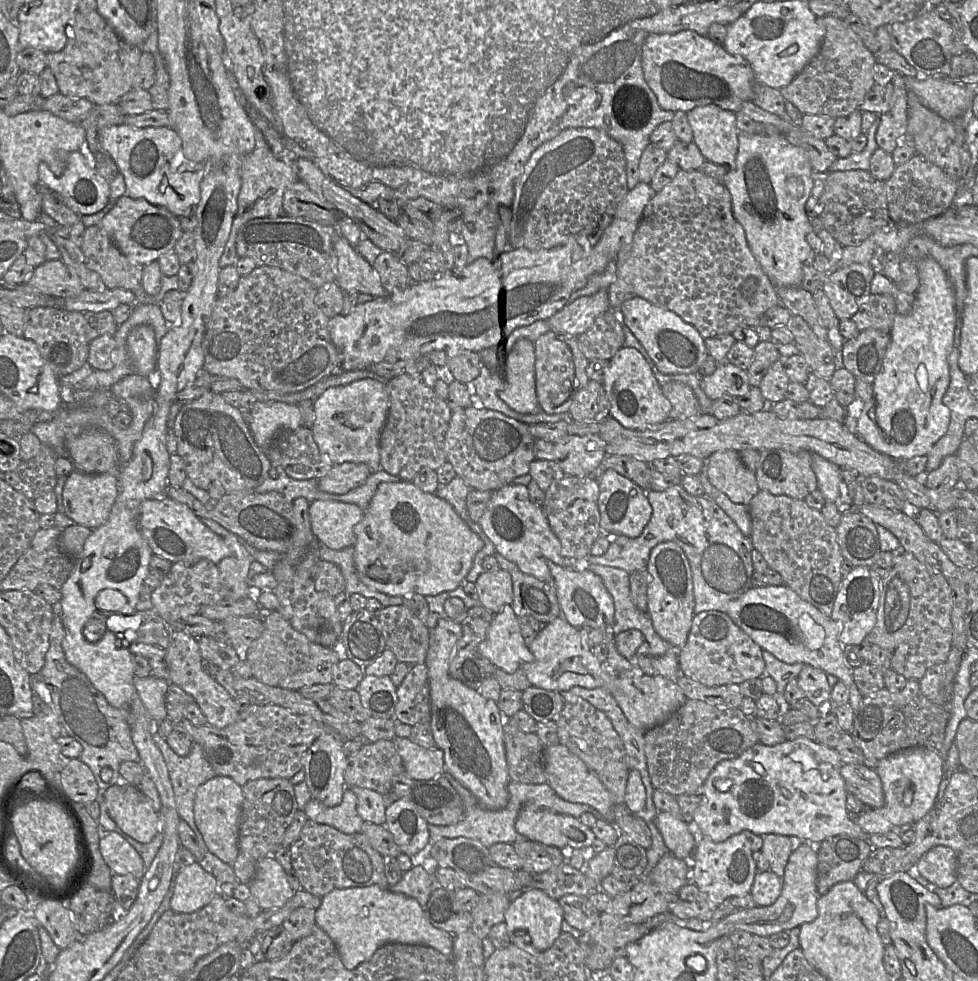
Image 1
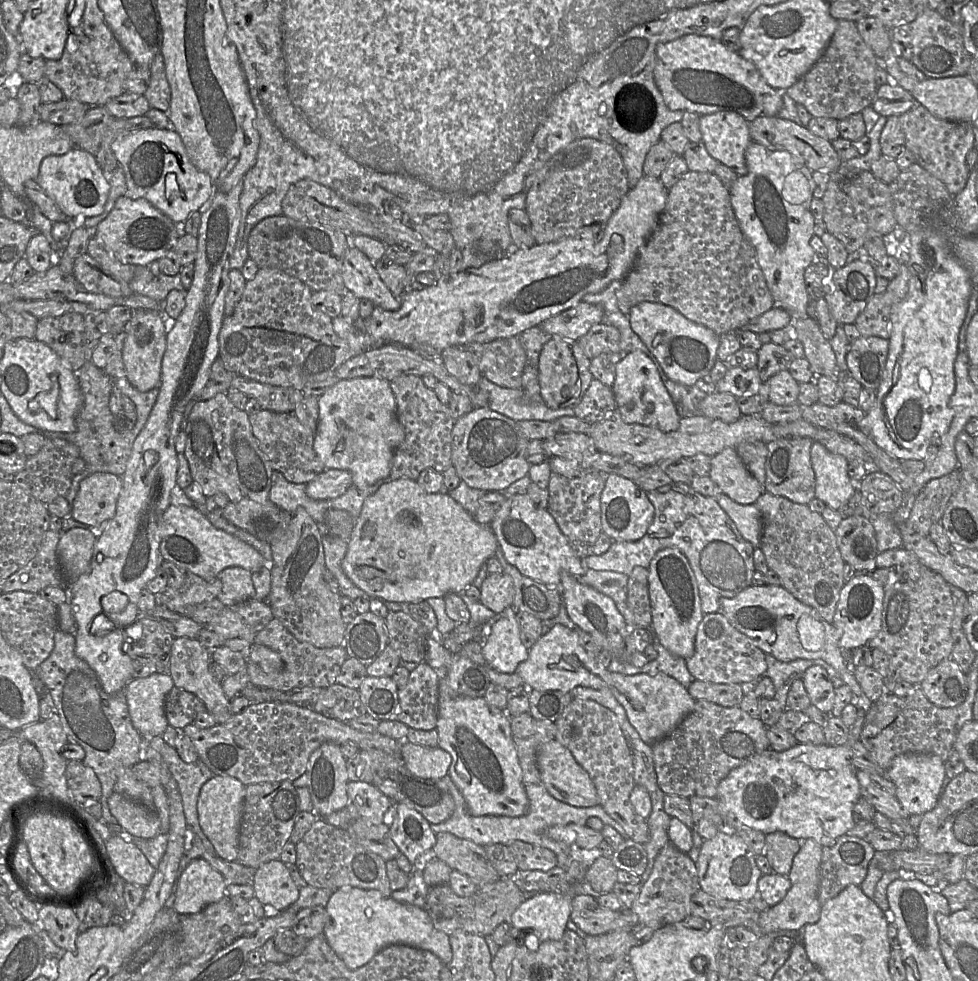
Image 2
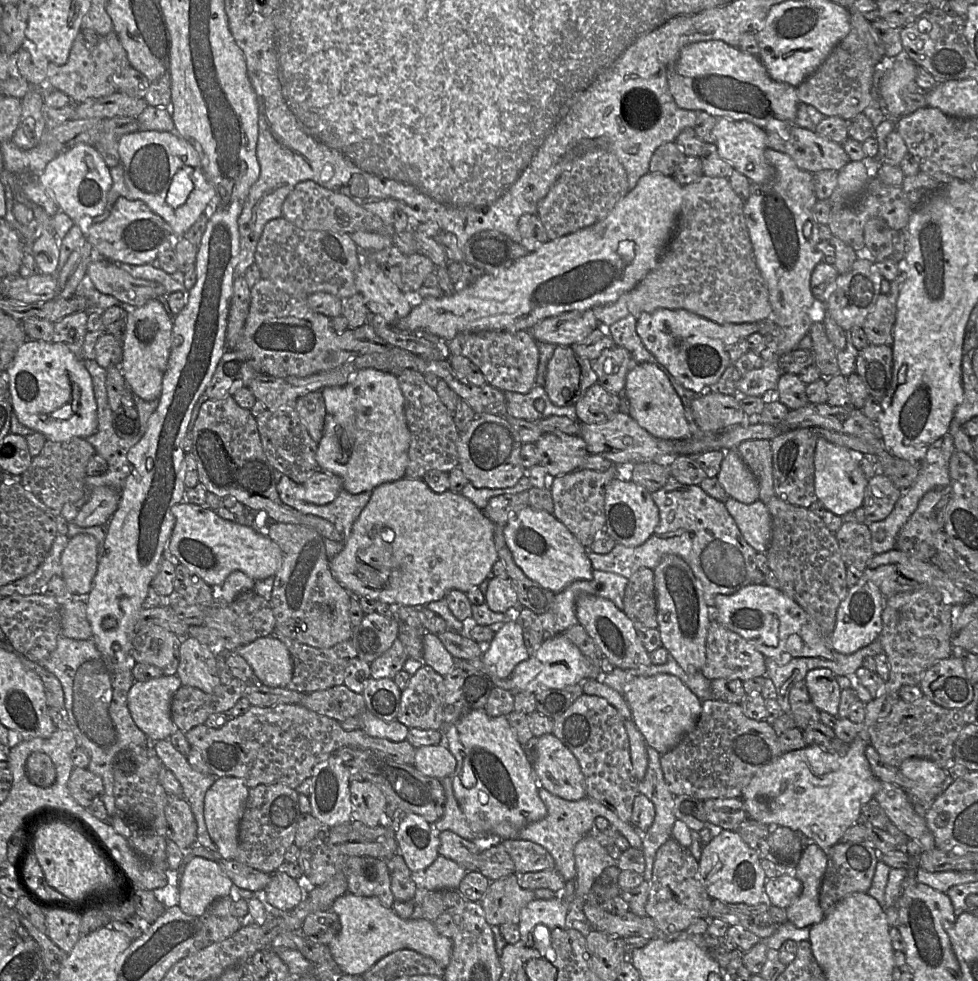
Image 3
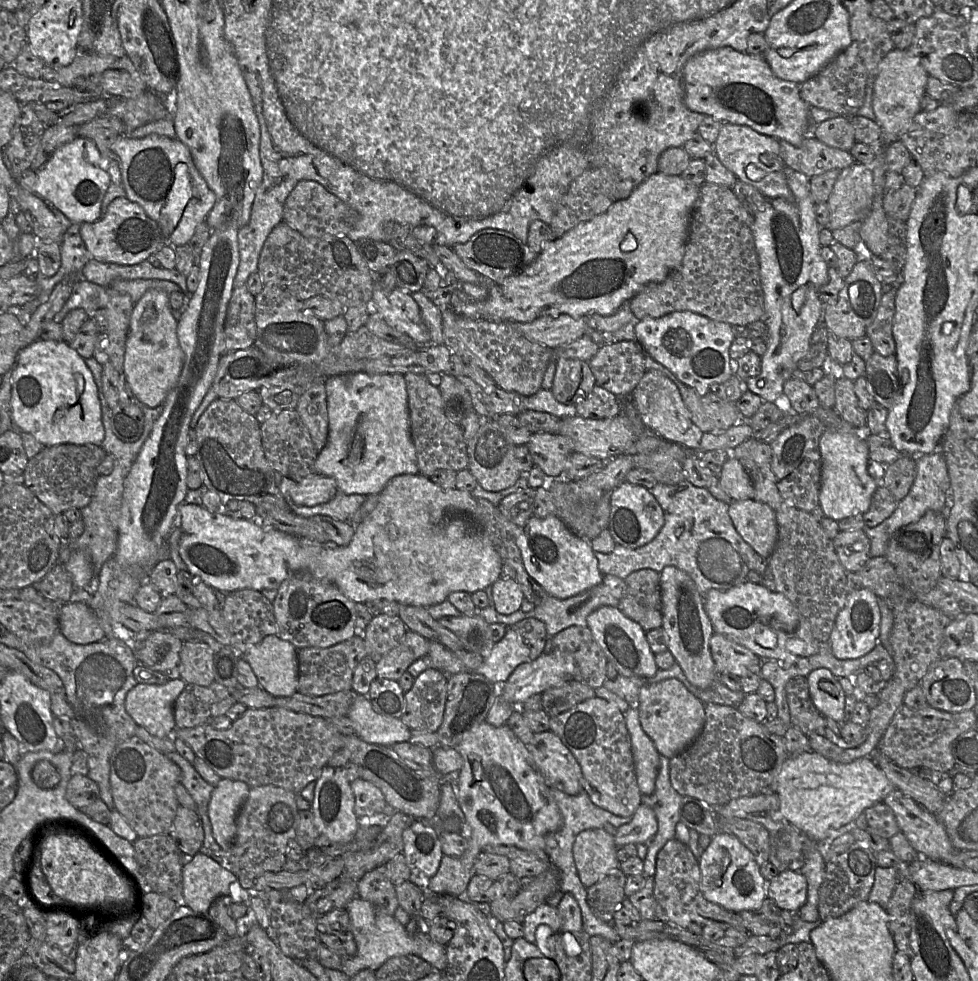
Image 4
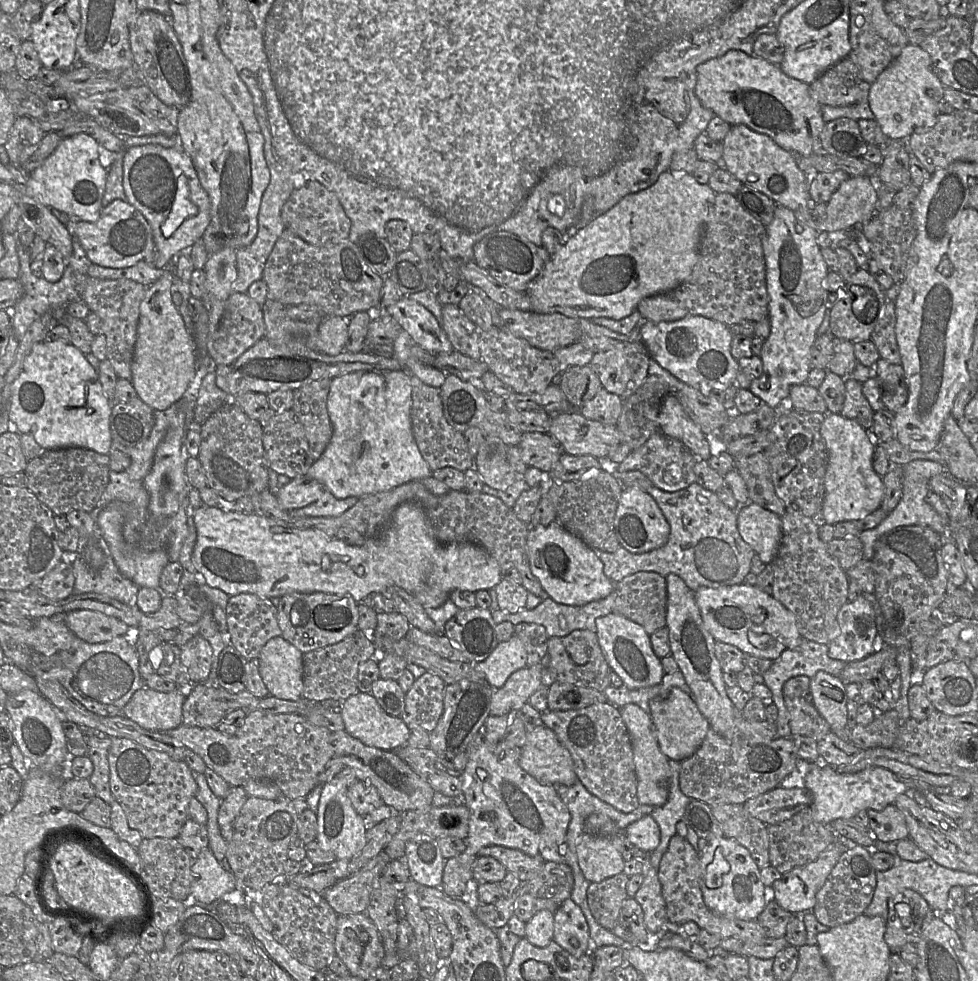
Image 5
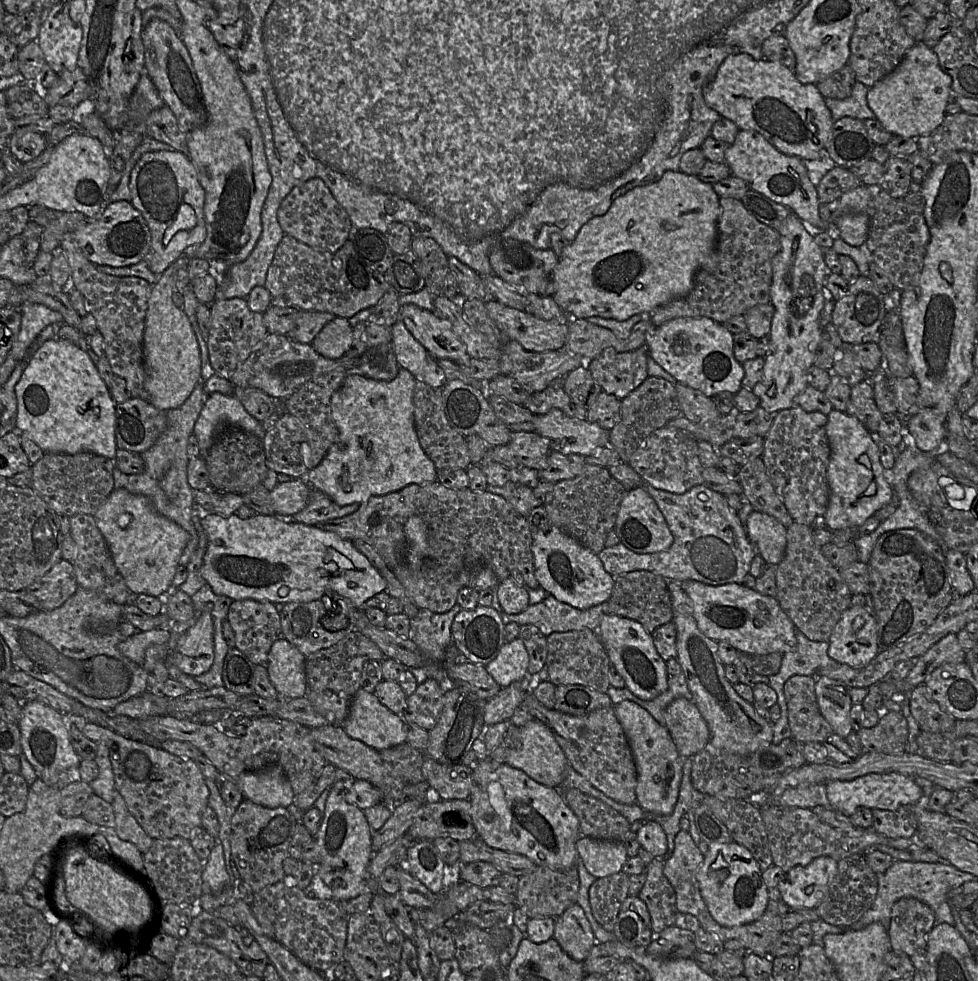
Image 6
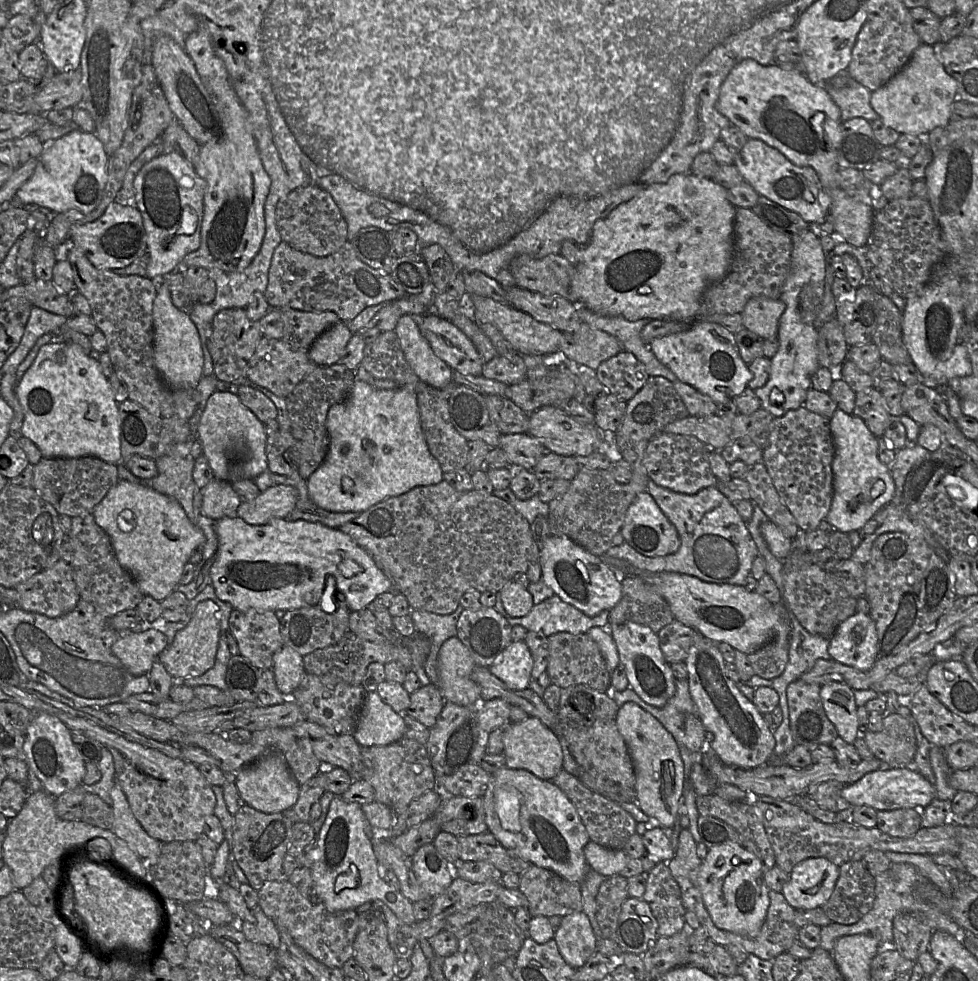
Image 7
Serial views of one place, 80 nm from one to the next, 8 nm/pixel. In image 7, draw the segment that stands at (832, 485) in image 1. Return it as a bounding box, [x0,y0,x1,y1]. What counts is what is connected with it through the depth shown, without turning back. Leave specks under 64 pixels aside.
[825,408,894,531]

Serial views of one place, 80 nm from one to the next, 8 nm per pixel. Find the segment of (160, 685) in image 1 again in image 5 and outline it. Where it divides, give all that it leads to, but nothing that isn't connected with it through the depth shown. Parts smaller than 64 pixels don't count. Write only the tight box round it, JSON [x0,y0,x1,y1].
[123,687,187,732]

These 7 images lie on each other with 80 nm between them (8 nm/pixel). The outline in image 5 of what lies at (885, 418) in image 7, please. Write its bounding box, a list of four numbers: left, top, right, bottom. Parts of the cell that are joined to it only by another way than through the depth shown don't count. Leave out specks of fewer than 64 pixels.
[840,378,874,431]

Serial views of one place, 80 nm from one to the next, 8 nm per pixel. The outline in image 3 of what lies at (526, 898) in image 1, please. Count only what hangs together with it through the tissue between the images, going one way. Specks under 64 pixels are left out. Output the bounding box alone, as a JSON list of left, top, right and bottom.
[520,834,615,947]

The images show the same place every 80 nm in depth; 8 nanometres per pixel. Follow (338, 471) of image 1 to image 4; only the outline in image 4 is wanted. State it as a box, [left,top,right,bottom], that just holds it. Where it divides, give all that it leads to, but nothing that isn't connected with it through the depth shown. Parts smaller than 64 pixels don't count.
[290,473,338,507]

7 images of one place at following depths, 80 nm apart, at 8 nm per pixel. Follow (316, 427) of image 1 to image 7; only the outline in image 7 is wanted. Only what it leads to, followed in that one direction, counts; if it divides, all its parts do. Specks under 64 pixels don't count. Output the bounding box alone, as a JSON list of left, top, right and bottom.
[307,379,444,512]

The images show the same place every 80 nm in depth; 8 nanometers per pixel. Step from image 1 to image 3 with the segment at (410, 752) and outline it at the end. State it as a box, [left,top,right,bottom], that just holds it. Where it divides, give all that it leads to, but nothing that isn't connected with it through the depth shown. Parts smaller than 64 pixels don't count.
[414,743,456,777]

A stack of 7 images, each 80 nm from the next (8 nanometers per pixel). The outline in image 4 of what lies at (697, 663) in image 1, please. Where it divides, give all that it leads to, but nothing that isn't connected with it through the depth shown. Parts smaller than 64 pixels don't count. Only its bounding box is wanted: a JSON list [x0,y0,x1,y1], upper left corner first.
[710,634,761,678]

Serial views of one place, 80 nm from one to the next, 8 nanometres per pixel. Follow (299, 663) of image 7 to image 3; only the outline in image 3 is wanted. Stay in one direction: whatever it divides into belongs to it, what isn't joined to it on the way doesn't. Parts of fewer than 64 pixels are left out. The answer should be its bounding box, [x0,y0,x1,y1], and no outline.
[234,636,293,688]

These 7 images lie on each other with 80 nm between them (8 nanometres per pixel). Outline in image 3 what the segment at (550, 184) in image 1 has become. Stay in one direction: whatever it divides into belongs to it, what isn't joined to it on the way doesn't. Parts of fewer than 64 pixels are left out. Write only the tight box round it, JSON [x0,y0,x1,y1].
[537,149,628,239]

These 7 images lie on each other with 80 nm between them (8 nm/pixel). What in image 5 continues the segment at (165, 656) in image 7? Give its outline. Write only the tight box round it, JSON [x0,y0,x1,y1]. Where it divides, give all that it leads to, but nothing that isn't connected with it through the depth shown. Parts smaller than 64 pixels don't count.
[181,635,213,683]

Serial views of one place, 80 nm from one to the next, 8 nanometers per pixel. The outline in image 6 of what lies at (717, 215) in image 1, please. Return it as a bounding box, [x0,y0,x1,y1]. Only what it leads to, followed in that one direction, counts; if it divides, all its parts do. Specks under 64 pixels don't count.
[648,198,780,327]

